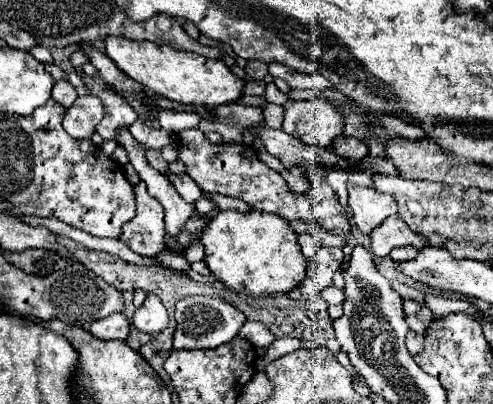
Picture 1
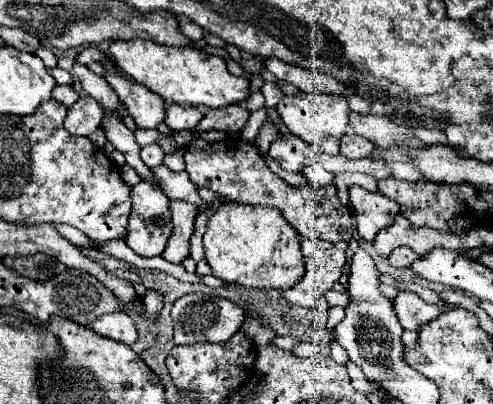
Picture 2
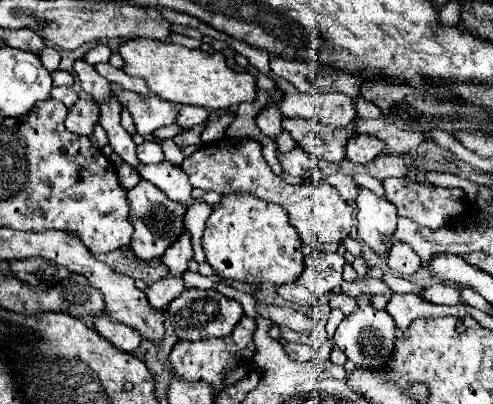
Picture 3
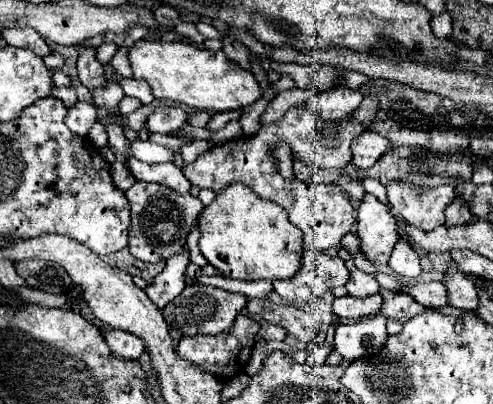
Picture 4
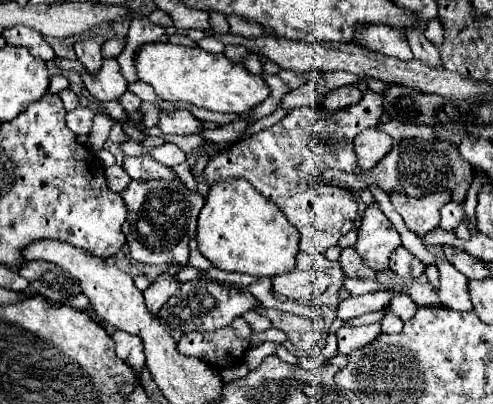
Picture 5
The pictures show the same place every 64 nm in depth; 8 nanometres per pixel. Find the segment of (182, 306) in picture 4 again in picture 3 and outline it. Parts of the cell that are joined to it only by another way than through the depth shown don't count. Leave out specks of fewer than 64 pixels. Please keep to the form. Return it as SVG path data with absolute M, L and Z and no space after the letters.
M188 288L168 306L174 332L180 340L200 340L200 338L226 338L232 334L240 318L244 316L242 306L236 300L226 298L216 290L198 290Z

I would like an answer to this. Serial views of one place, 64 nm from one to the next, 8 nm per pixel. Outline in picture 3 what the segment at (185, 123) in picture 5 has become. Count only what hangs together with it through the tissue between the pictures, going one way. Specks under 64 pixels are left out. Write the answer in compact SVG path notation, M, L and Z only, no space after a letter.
M112 84L114 96L120 100L120 104L130 110L136 130L142 136L152 134L160 126L168 126L176 118L176 104L164 102L158 96L140 96L132 90L124 90L120 84Z

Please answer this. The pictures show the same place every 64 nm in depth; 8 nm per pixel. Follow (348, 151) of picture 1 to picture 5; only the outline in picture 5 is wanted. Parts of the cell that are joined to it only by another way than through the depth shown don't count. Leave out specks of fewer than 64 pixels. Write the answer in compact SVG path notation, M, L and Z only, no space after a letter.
M368 128L354 138L354 152L358 158L358 166L362 170L370 170L376 166L392 148L392 138L376 128Z

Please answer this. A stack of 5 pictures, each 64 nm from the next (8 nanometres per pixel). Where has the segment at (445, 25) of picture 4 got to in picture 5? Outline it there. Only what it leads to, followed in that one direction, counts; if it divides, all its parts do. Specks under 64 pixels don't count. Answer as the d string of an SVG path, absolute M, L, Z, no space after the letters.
M436 18L428 20L428 26L426 26L426 38L434 44L434 46L440 46L442 40L444 40L444 32L440 32L440 24L436 24Z

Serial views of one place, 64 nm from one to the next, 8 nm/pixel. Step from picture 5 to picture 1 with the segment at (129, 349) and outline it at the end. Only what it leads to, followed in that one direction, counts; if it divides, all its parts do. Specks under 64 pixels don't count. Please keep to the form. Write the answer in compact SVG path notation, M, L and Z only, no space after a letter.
M112 314L108 318L92 322L88 332L92 332L92 336L96 336L98 340L126 340L130 324L124 314Z

